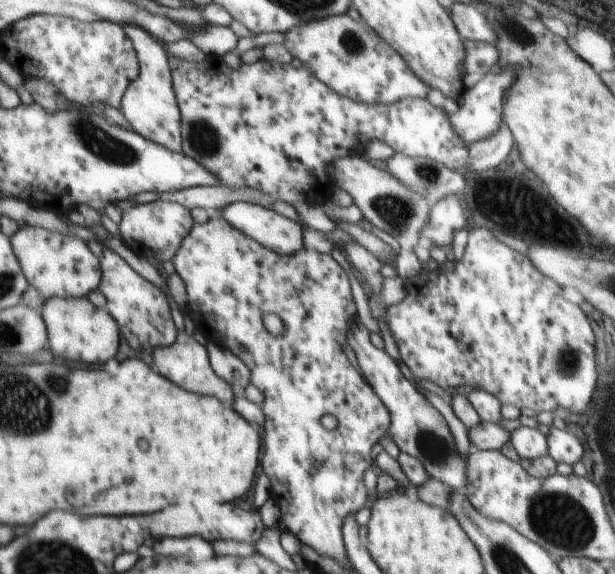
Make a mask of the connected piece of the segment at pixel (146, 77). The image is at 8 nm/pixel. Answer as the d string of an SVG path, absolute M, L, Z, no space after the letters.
M123 23L121 28L132 42L140 64L139 76L124 92L121 112L125 114L130 128L137 134L155 144L181 153L181 115L172 85L170 62L168 61L166 50L163 48L163 43L142 26L133 23Z

